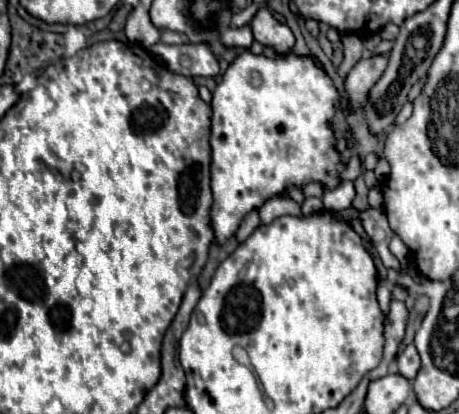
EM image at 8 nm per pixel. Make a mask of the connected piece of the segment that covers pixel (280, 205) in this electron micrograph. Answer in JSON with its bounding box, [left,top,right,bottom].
[258,196,302,224]

